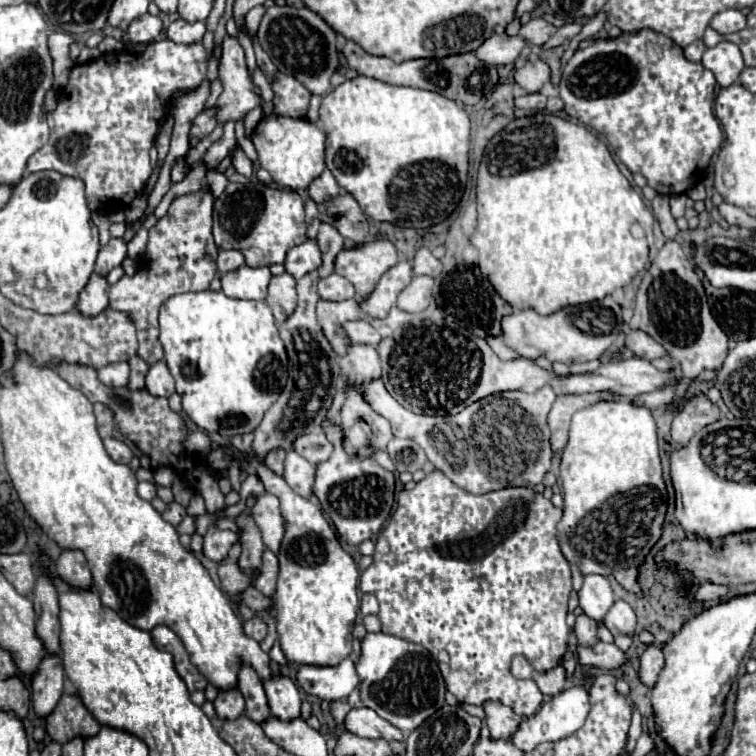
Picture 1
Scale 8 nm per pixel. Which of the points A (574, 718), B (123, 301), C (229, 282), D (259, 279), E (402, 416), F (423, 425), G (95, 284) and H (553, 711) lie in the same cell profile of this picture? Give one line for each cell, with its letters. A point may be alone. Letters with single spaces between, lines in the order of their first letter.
A H
B
C D
E F
G

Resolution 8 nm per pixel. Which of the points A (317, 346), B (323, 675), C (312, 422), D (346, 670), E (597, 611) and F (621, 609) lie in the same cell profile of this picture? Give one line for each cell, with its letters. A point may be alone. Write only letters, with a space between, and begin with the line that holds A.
A C
B D
E
F

